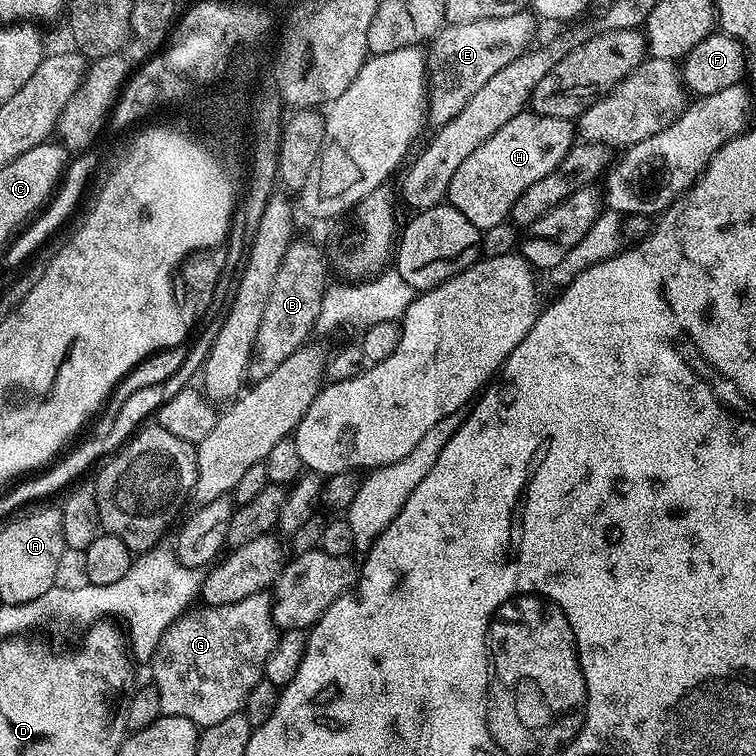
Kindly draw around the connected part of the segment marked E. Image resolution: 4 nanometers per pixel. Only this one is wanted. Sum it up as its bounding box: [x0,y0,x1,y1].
[426,11,538,125]

